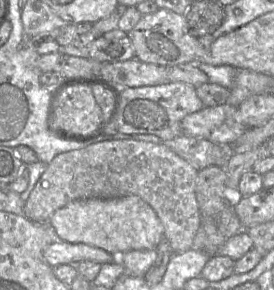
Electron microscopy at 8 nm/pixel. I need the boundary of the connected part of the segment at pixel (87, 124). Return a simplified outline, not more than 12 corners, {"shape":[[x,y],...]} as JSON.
{"shape":[[92,87],[63,89],[51,124],[74,135],[100,130]]}

